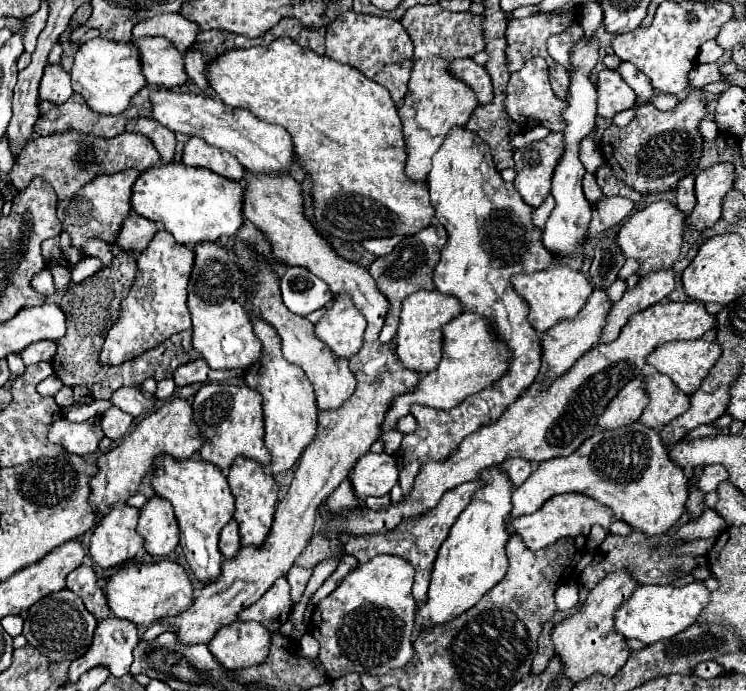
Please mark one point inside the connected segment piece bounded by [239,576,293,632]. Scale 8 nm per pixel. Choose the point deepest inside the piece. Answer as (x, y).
(272, 609)

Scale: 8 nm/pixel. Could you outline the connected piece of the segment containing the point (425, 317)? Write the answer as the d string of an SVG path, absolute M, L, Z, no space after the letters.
M419 290L411 294L409 298L405 298L403 308L401 308L397 336L395 336L395 344L397 344L395 350L401 364L419 374L433 372L441 360L441 326L445 326L449 320L453 320L461 312L463 310L453 296L445 296L437 290L433 292Z

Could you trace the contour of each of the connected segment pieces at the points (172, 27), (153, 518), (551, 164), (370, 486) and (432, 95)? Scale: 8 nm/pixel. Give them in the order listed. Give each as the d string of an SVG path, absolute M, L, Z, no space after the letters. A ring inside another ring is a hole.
M161 14L155 18L143 20L133 28L133 38L163 36L163 38L169 38L175 44L175 48L179 48L181 52L187 52L187 48L195 44L197 34L199 34L197 24L193 24L191 20L185 20L185 16L181 14Z
M151 496L141 508L137 532L145 538L145 550L151 556L167 556L179 544L179 526L173 506L161 498Z
M553 132L549 138L531 142L515 152L513 160L517 178L513 184L529 206L539 208L551 194L553 172L559 164L563 148L563 132Z
M367 452L357 460L351 472L351 484L361 500L369 496L387 496L399 482L399 468L393 456Z
M439 4L413 6L401 18L401 24L415 44L415 66L403 106L399 108L409 152L405 172L411 180L427 178L431 170L431 158L443 144L447 132L453 126L465 126L473 114L473 108L479 106L477 96L473 96L473 88L467 88L463 80L457 80L449 72L449 64L457 58L473 58L477 52L485 50L483 20L483 16L475 16L471 12L447 12Z

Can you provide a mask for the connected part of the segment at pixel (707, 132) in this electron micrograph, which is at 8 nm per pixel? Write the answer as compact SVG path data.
M703 120L699 124L699 130L701 130L701 134L703 134L705 140L715 140L719 136L719 126L713 120Z

